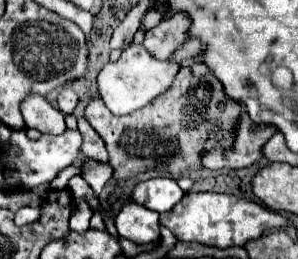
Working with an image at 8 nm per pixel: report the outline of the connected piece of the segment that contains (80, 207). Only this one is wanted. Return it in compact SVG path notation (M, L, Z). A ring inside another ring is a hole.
M74 198L72 206L69 227L71 230L83 233L89 229L90 219L94 211L88 203L81 198Z

